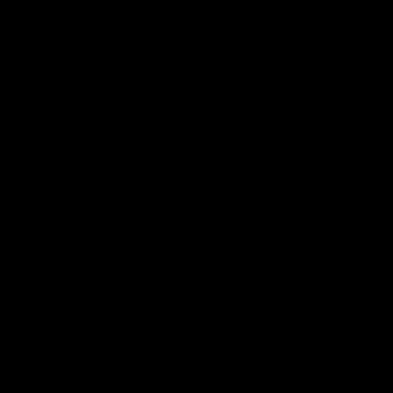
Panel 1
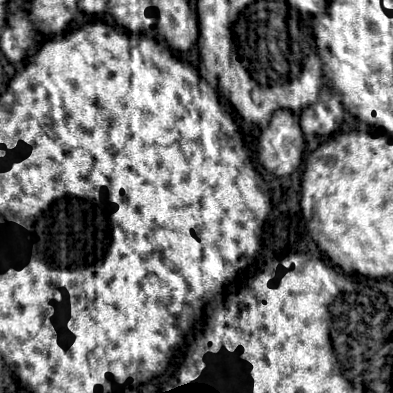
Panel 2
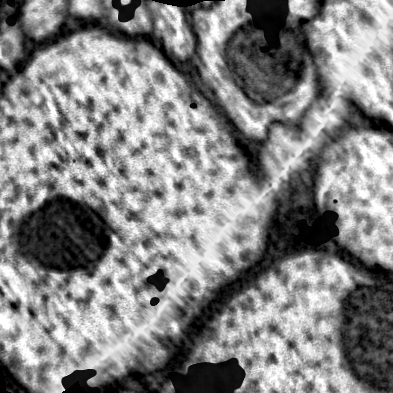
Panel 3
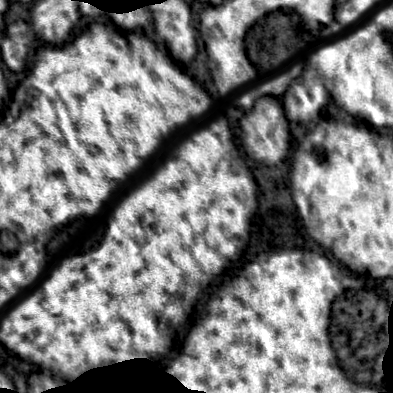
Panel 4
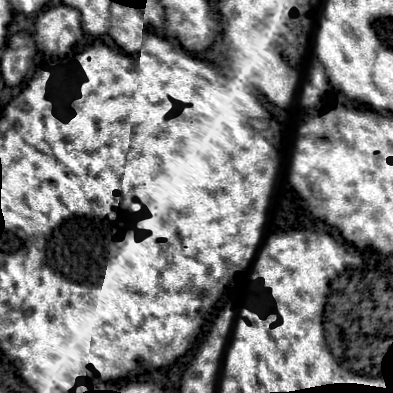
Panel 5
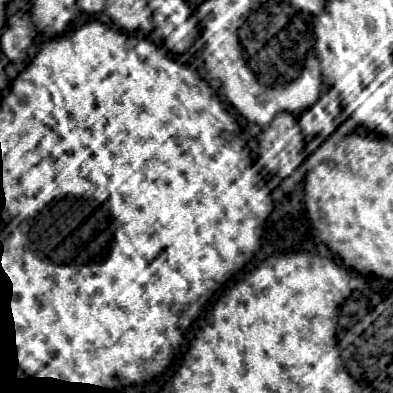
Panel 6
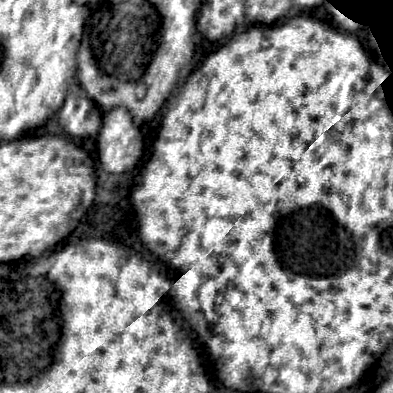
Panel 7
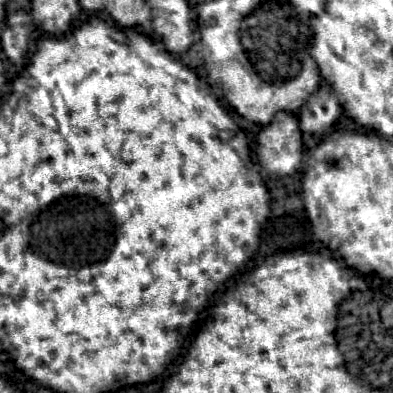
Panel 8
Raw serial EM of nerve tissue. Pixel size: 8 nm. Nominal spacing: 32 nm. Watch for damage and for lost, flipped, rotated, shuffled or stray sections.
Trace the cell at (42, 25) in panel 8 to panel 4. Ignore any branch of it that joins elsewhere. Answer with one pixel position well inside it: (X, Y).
(55, 16)

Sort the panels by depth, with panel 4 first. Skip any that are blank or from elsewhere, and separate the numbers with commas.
4, 8, 5, 6, 2, 7, 3

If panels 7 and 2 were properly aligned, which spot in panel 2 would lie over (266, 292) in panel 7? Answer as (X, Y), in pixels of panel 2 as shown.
(119, 284)

